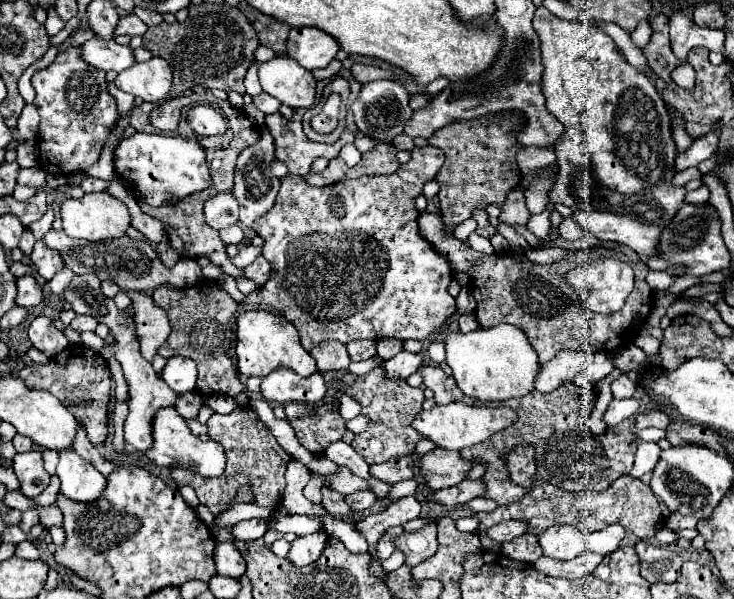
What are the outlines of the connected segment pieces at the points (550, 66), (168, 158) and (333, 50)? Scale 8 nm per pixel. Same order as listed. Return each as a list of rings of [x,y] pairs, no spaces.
[[[538,7],[534,13],[534,29],[542,41],[542,65],[544,65],[544,73],[542,73],[542,93],[546,97],[546,109],[564,125],[564,133],[560,135],[560,139],[556,141],[556,157],[558,157],[558,175],[554,181],[554,187],[548,193],[550,203],[562,203],[566,207],[570,207],[574,211],[574,219],[578,221],[578,225],[590,233],[594,233],[600,241],[620,241],[628,247],[632,247],[642,259],[646,257],[658,257],[660,253],[656,251],[660,245],[660,235],[662,231],[668,227],[668,223],[674,219],[674,215],[678,213],[678,209],[684,205],[684,197],[686,197],[686,187],[676,187],[672,183],[672,175],[674,175],[674,161],[676,161],[676,143],[672,139],[672,121],[670,121],[670,113],[666,109],[666,103],[662,101],[660,93],[656,91],[654,83],[644,77],[638,69],[634,69],[628,61],[624,61],[618,51],[614,41],[600,29],[596,29],[590,23],[574,23],[574,21],[564,21],[558,19],[556,15],[552,15],[546,7]]]
[[[134,133],[130,139],[116,147],[114,167],[122,173],[126,183],[134,187],[148,205],[158,207],[178,201],[186,195],[210,187],[210,173],[204,157],[204,149],[196,137],[166,137],[158,133]]]
[[[294,27],[288,35],[288,55],[308,71],[326,67],[338,51],[336,39],[316,27]]]

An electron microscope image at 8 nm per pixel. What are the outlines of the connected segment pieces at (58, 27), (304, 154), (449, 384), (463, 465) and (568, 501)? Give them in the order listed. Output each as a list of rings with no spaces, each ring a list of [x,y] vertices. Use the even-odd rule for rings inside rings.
[[[53,6],[48,9],[47,14],[48,16],[44,25],[46,25],[48,35],[50,35],[50,37],[54,37],[54,35],[58,35],[58,33],[64,29],[64,21],[56,15],[56,11]]]
[[[296,111],[296,115],[292,119],[286,119],[282,113],[272,113],[272,115],[266,115],[266,125],[274,137],[274,149],[276,149],[276,159],[282,161],[288,171],[292,175],[306,175],[310,171],[310,165],[316,157],[326,157],[326,159],[334,159],[338,157],[340,149],[346,145],[346,143],[354,143],[356,139],[356,133],[358,133],[358,127],[354,125],[354,121],[348,121],[342,137],[334,143],[334,145],[326,145],[326,143],[314,143],[310,141],[304,133],[302,133],[302,111]]]
[[[422,365],[418,369],[418,373],[422,375],[424,379],[424,387],[434,391],[434,401],[436,403],[452,403],[452,401],[462,401],[462,403],[468,403],[468,405],[482,405],[478,399],[470,399],[466,397],[454,377],[448,377],[440,367],[432,367],[432,365]]]
[[[438,447],[422,457],[420,475],[428,481],[428,487],[444,489],[464,481],[472,467],[474,467],[474,461],[464,459],[460,451]]]
[[[624,475],[620,479],[616,479],[606,491],[602,493],[586,493],[586,495],[578,495],[578,493],[570,493],[564,491],[556,485],[550,483],[536,483],[532,487],[532,491],[522,499],[516,501],[514,505],[502,505],[492,513],[476,513],[476,519],[480,519],[480,527],[478,527],[478,537],[484,549],[494,549],[500,543],[490,539],[486,535],[486,529],[490,529],[492,525],[498,525],[502,521],[510,521],[510,519],[526,519],[530,523],[530,533],[538,535],[540,531],[562,523],[562,525],[574,525],[578,527],[582,533],[592,533],[592,531],[600,531],[604,527],[610,527],[614,523],[622,525],[624,529],[632,531],[638,539],[652,539],[654,531],[660,529],[660,499],[654,495],[654,491],[650,489],[650,485],[642,483],[640,479],[634,479],[630,475]]]

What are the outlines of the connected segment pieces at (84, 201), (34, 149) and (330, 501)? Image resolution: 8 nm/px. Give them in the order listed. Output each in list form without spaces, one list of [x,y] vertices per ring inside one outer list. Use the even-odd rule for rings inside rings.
[[[108,191],[84,193],[82,199],[66,199],[60,205],[60,217],[62,217],[62,229],[68,237],[88,239],[88,241],[104,241],[120,237],[126,233],[126,227],[130,225],[130,213],[126,205],[114,199]]]
[[[24,141],[24,143],[20,143],[18,147],[16,147],[16,151],[18,151],[18,159],[16,159],[16,163],[20,165],[20,167],[36,167],[38,165],[38,145],[36,145],[36,141]]]
[[[322,485],[322,507],[328,511],[328,513],[334,513],[334,515],[352,515],[354,511],[346,505],[344,501],[344,495],[340,495],[338,491]]]

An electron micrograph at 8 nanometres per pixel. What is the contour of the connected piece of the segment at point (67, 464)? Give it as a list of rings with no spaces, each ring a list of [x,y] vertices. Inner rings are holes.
[[[74,451],[60,453],[60,463],[56,469],[60,477],[60,491],[76,503],[94,503],[104,497],[106,477],[98,473],[90,461],[84,461]]]

